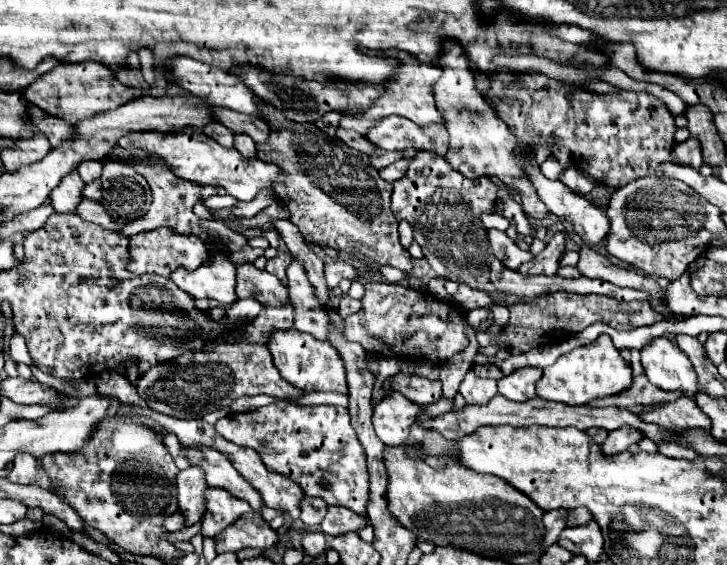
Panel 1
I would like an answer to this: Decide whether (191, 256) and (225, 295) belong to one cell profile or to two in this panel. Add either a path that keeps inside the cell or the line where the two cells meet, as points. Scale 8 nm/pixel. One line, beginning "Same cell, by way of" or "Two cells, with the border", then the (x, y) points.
Two cells, with the border (170, 278), (170, 274), (173, 274), (174, 270), (177, 269), (186, 269), (190, 272), (197, 270), (201, 265), (210, 262), (212, 253)

